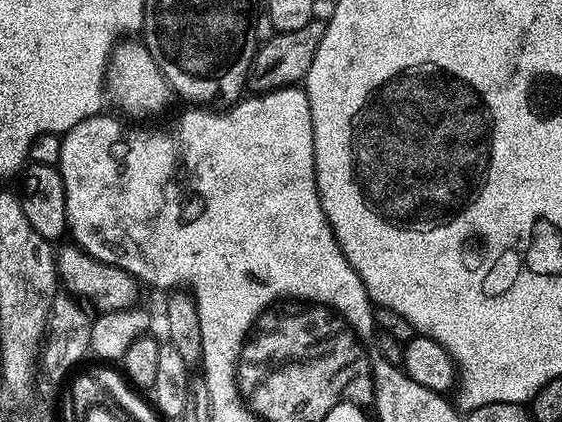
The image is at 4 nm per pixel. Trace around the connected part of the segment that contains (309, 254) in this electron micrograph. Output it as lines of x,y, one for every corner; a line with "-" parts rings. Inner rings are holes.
288,86
272,88
260,94
249,94
244,98
230,103
222,112
212,112
209,106
189,106
185,113
178,118
174,124
169,124
166,128
145,128
149,126
137,126
141,128
121,128
121,124
113,116
105,116
106,114
98,114
87,118
83,122
79,122
79,126
75,126
71,131
61,136
61,162
60,170
63,178
63,186
67,194
67,218
69,219
68,235
72,237
78,248
83,249
87,254
91,254
96,260
102,260
108,264
113,264
117,268
122,268
125,272
133,273
133,277
140,281
142,285
150,284
153,288
165,288
168,284
181,284
184,280
190,280
193,283
191,295
193,301
197,303
197,308
205,308
205,329
199,326
202,332
257,332
258,338
254,338
253,343
243,352
249,352
249,356
245,357
245,368
257,368
257,364
253,364
253,360
261,360
261,356
265,356
265,360
269,360
269,352
265,352
265,344
269,344
269,336
276,336
273,344
285,347
285,360
289,360
289,344
301,344
301,356
305,356
305,352
309,352
309,357
313,356
345,356
345,360
349,360
349,356
361,356
361,348
357,348
357,340
353,340
353,336
349,336
349,332
375,332
375,305
369,299
369,291
365,289
365,283
357,271
351,266
351,262
347,260
343,250
327,220
327,214
323,212
321,205
321,195
317,189
317,175
315,174
315,166
312,160
315,158
315,146
313,145
313,127
311,126
311,106
309,99
305,93
304,87
-
278,144
279,147
285,148
289,144
289,152
293,156
297,156
305,160
305,168
289,168
289,164
285,160
281,160
281,156
277,152
273,152
273,147
-
257,344
261,344
261,352
253,352
253,348
257,348

